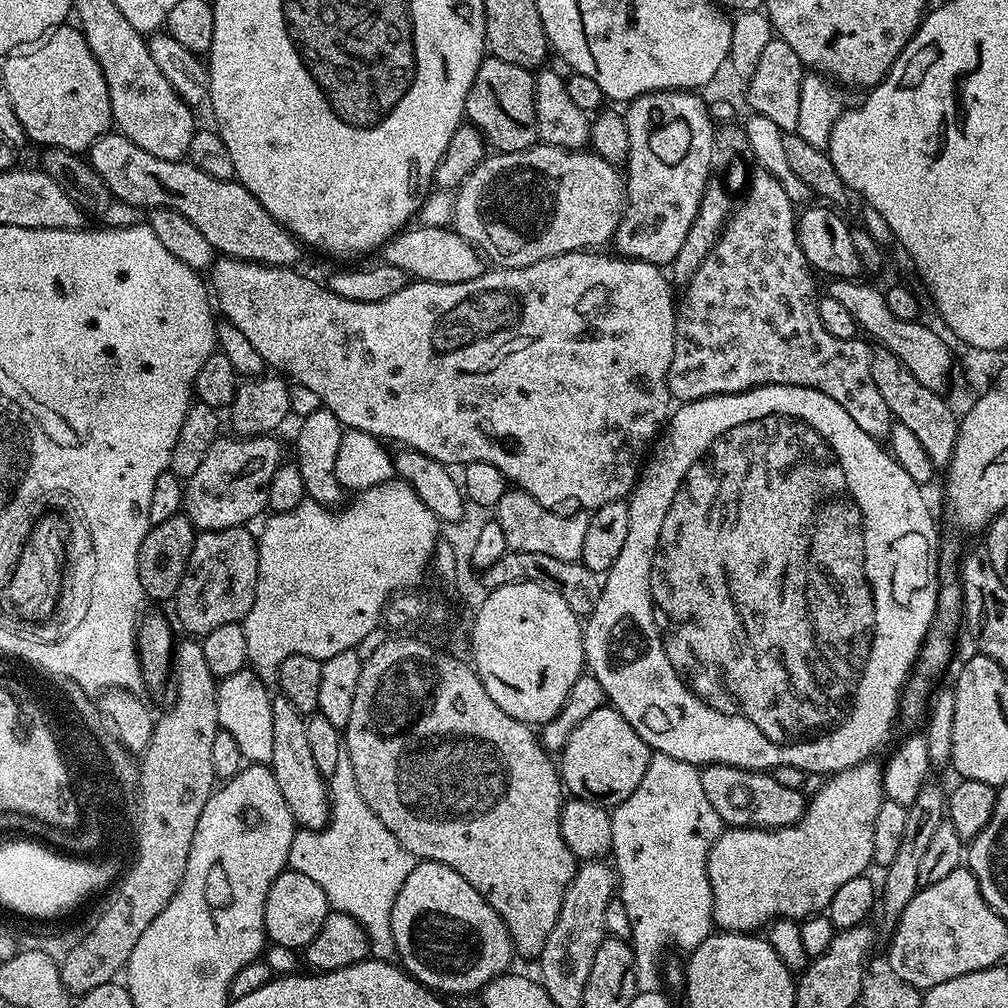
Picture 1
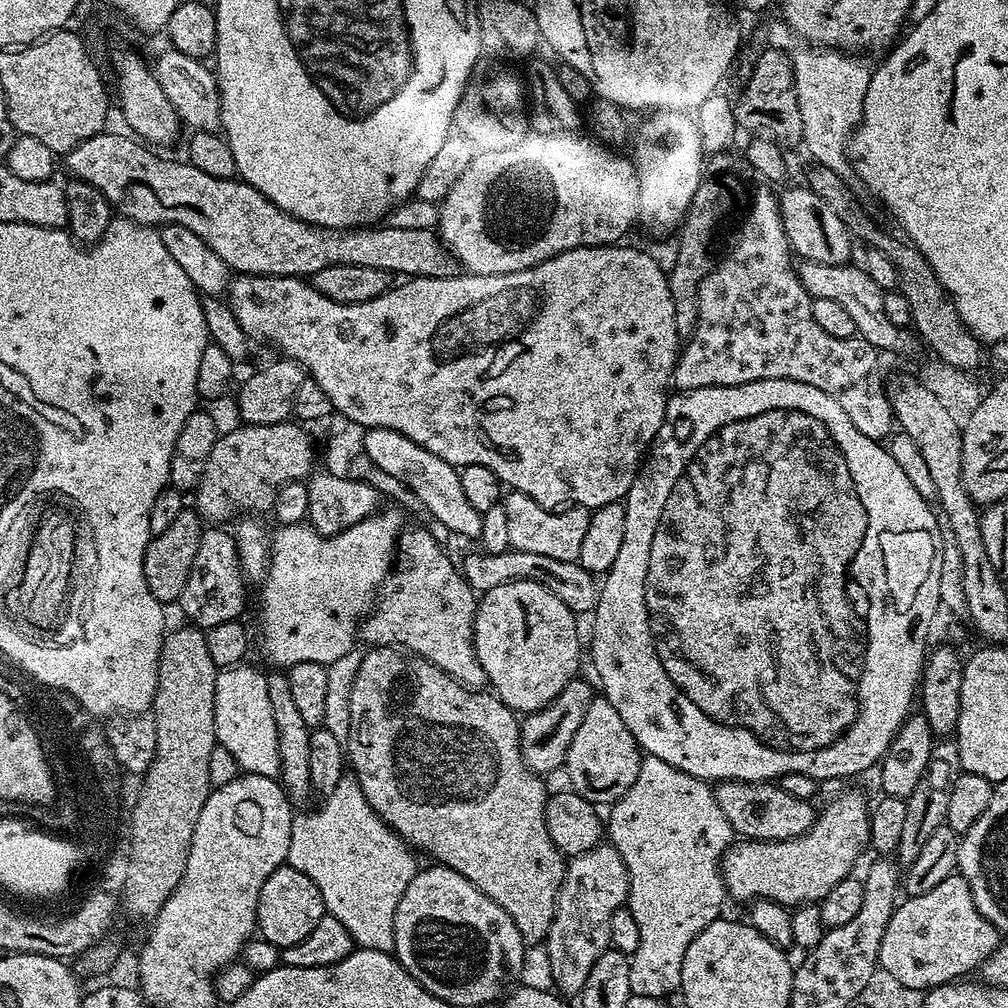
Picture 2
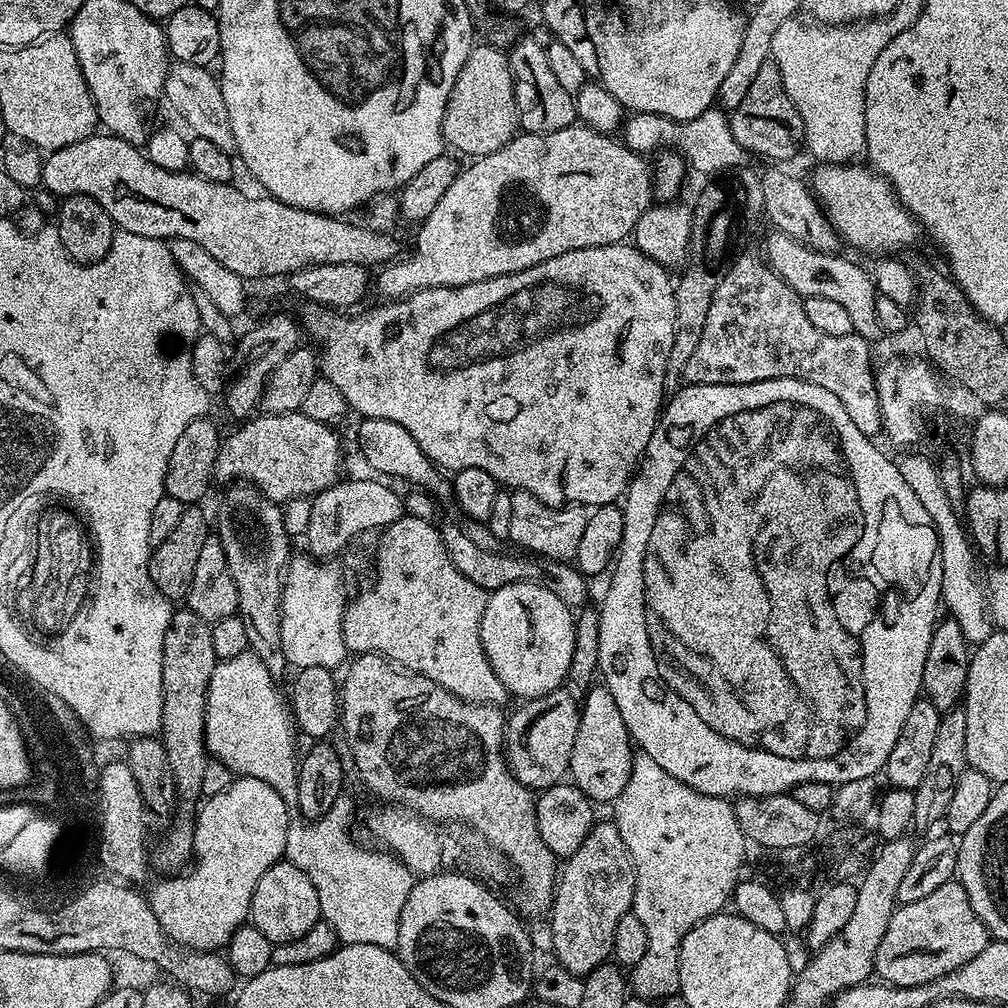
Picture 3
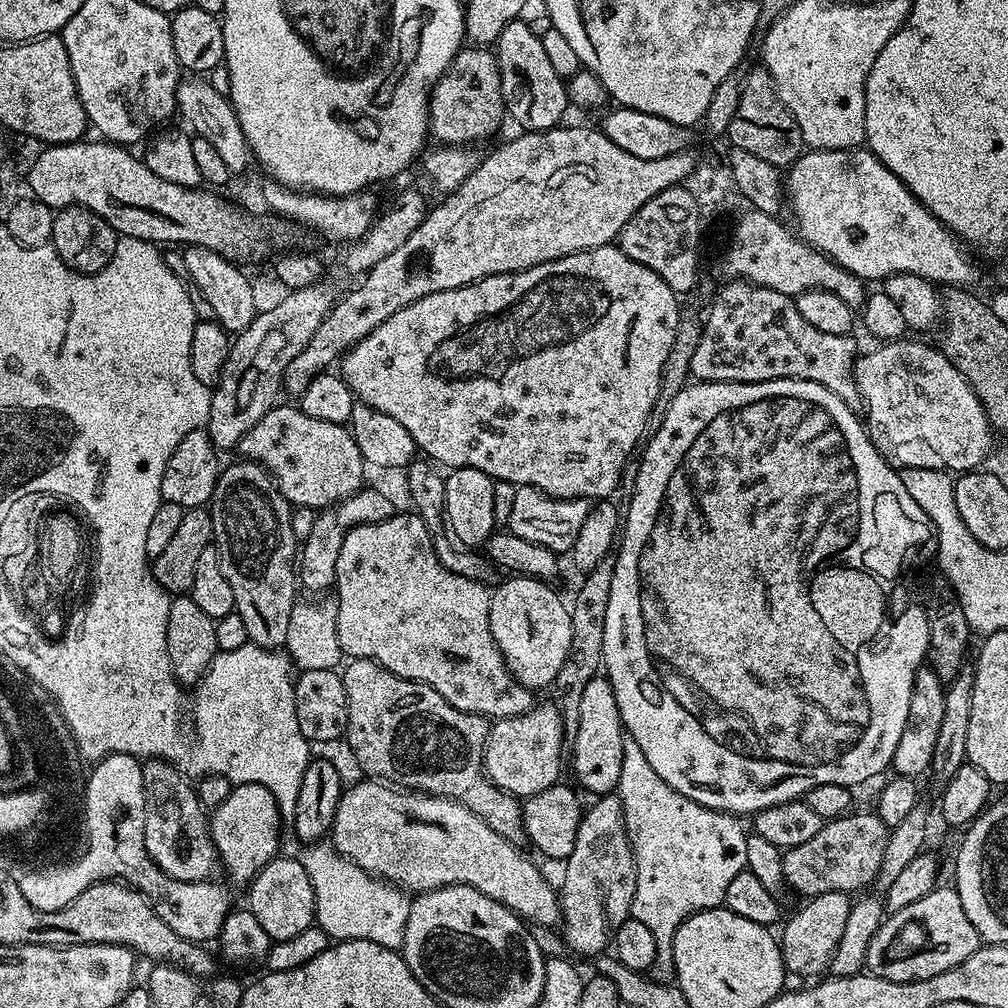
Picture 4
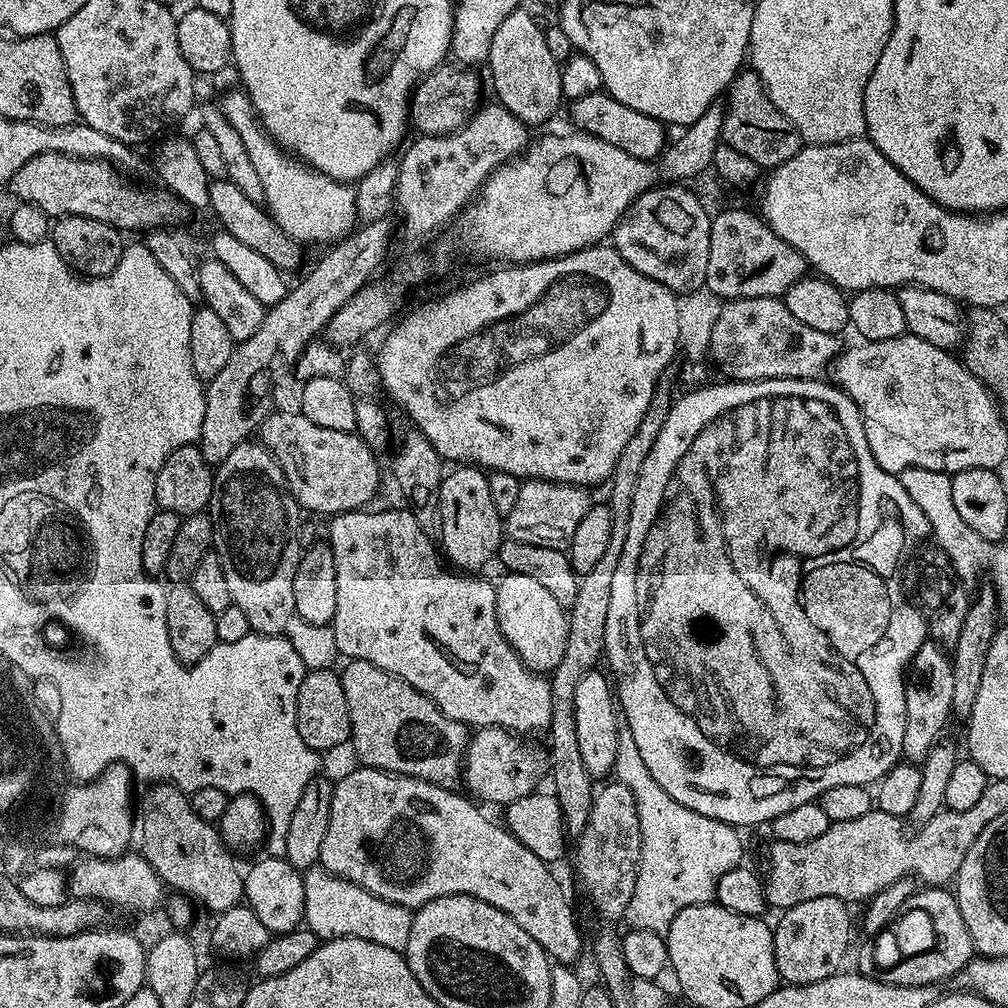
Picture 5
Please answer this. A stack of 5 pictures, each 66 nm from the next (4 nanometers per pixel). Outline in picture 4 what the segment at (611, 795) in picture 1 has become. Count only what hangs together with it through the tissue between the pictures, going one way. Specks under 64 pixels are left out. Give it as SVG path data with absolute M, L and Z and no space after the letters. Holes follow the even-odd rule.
M598 674L590 678L582 694L582 703L578 705L578 734L570 741L570 768L572 764L576 771L575 783L581 789L584 787L593 792L593 797L617 791L618 778L622 778L622 738L625 734L624 723L618 714L618 698L614 698L607 675Z

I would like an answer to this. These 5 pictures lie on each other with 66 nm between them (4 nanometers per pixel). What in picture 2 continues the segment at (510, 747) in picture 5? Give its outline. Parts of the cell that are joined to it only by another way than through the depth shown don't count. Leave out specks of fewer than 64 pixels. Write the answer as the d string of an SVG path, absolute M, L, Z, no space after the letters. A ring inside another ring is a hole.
M577 678L555 696L546 707L537 712L527 713L520 720L520 753L529 770L537 774L552 772L564 768L564 759L568 753L568 743L574 738L578 726L582 726L582 718L586 718L586 710L590 710L590 702L594 698L594 688L583 678Z

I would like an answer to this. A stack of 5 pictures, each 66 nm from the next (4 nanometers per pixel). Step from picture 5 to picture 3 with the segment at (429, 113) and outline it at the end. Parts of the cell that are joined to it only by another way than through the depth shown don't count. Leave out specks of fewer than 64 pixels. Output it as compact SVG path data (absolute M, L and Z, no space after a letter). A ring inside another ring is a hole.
M477 43L448 95L440 127L443 143L457 148L452 149L457 153L465 152L468 158L479 158L507 144L517 132L514 80L507 55L493 44Z

